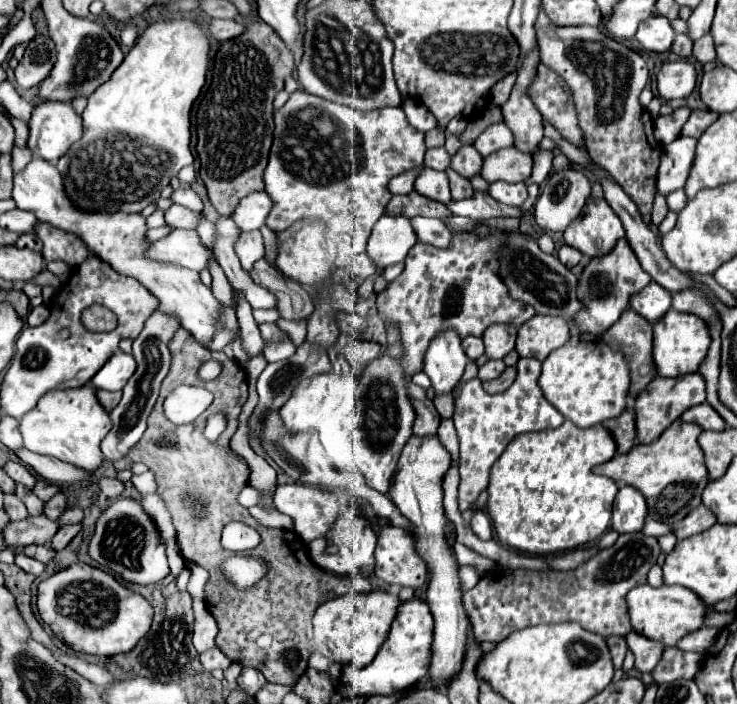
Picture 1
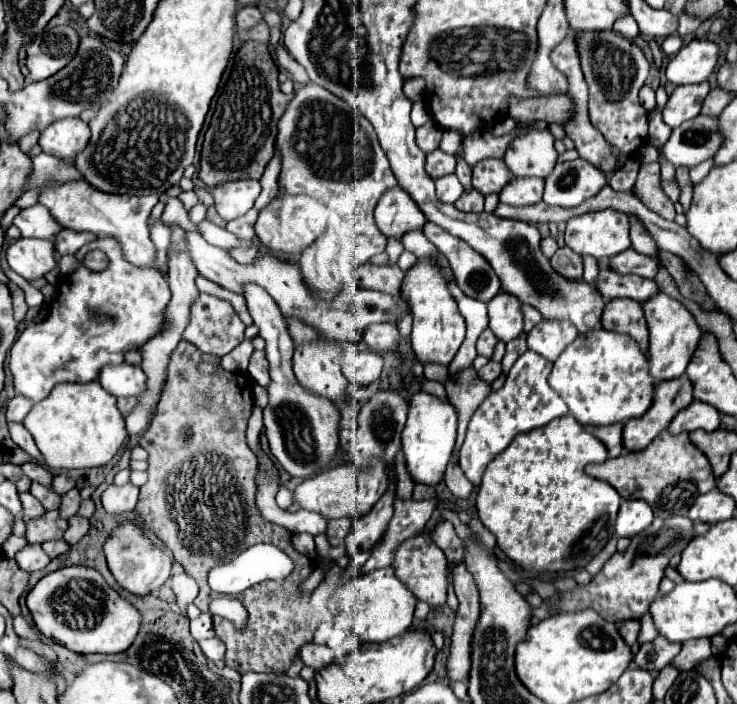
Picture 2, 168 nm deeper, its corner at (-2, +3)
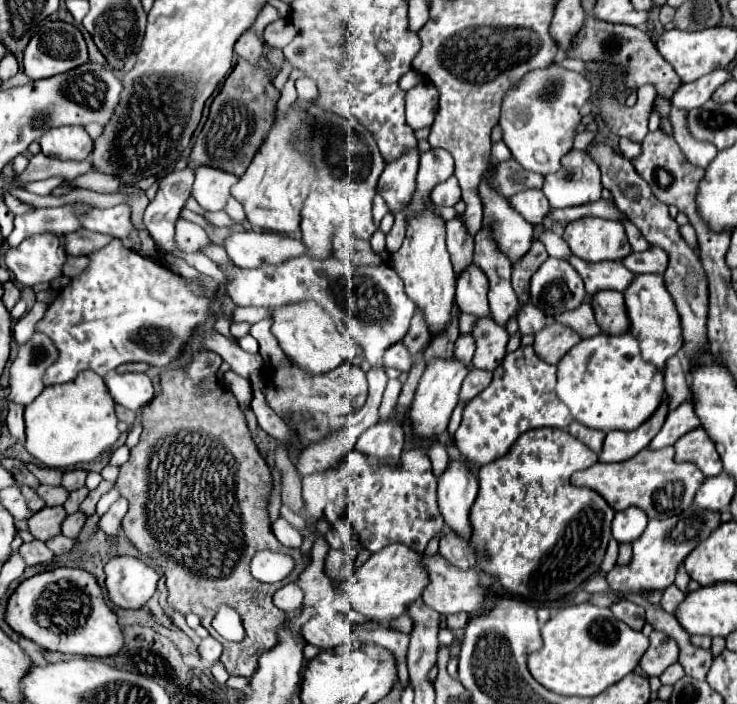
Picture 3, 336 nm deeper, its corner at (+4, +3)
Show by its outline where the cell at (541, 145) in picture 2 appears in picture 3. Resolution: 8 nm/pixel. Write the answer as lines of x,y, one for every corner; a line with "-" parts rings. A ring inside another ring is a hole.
551,64
543,70
531,70
523,76
515,88
507,90
501,104
503,142
509,146
513,158
531,172
551,174
561,170
561,158
573,148
575,130
581,124
581,106
591,98
593,82
573,70
559,64

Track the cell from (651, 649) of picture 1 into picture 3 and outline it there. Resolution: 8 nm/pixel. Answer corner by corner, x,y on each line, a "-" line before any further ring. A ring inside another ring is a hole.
653,630
649,640
651,640
651,646
643,654
639,666
647,676
661,676
663,670
667,670
671,664
677,662
679,648
673,638
665,636
659,630

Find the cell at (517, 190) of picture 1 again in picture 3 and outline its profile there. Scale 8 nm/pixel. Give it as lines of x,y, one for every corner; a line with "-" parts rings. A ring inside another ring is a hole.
523,190
521,194
515,194
509,200
515,206
515,210
535,226
543,224
543,220
547,218
547,210
551,210
541,190

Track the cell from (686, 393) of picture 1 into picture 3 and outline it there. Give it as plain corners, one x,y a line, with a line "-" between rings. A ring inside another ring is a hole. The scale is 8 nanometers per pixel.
663,402
659,410
643,426
639,426
639,430
633,430
631,434
623,434
621,430
607,432
603,450
599,454
599,462
621,462
647,448
649,442
655,438
655,434
661,430
667,412
669,412
667,402

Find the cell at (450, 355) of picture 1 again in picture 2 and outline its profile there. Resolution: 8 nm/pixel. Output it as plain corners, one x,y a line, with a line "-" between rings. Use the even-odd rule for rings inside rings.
419,260
407,274
401,286
403,294
409,298
413,310
413,332
411,344
415,358
421,364
441,364
449,366
455,358
463,338
465,338
465,320
461,318
453,296
447,290
447,282
439,274
439,270
425,260

